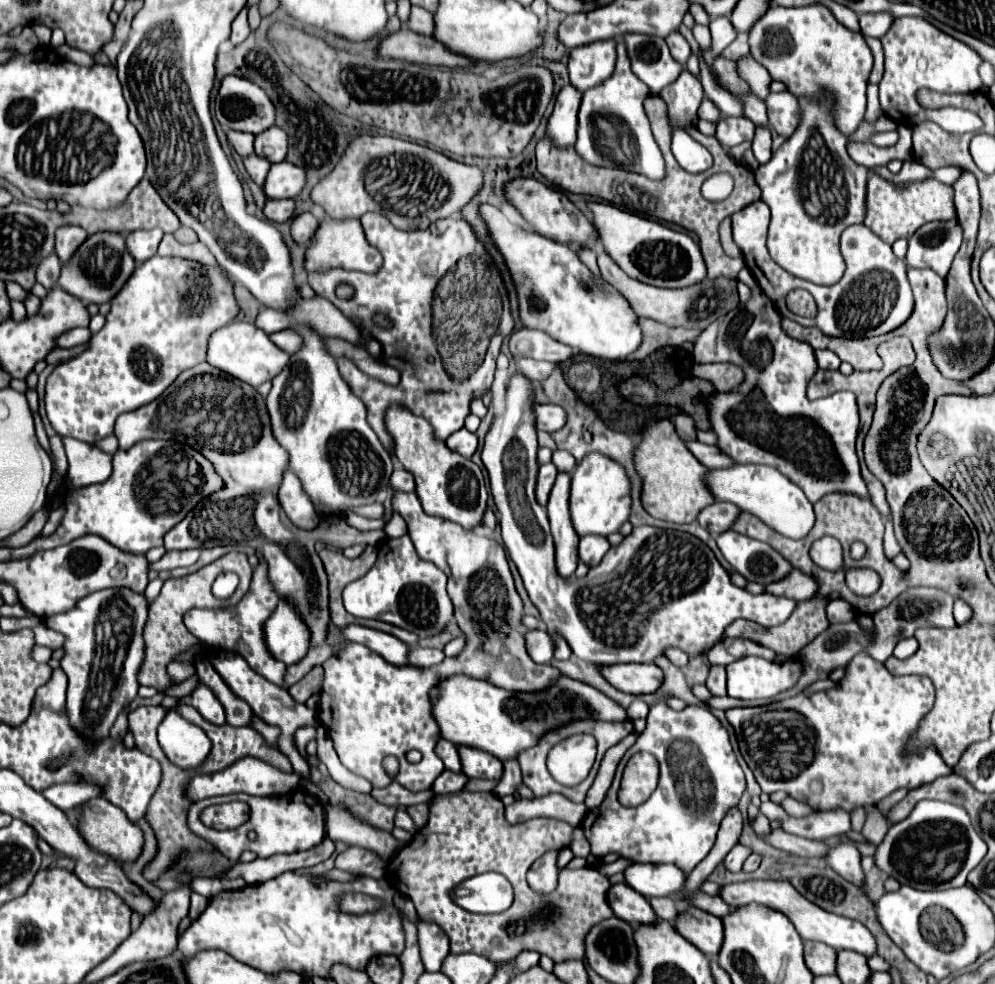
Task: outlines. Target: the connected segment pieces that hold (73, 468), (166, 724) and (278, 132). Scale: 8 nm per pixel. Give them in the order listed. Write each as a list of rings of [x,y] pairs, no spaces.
[[[63,438],[63,446],[69,460],[67,480],[73,488],[101,483],[109,478],[112,472],[112,454],[73,438]]]
[[[171,708],[159,724],[159,744],[165,756],[181,770],[199,768],[211,750],[207,734],[181,718],[177,708]]]
[[[273,126],[255,136],[255,154],[269,162],[283,162],[287,152],[287,136],[281,128]]]

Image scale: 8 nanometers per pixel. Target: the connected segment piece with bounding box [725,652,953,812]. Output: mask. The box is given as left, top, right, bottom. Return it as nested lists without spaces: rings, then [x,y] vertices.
[[[859,652],[845,668],[845,678],[827,690],[821,690],[821,682],[815,682],[797,696],[759,708],[731,708],[725,716],[735,728],[739,750],[765,794],[783,790],[815,810],[843,808],[851,812],[857,806],[875,806],[903,786],[919,788],[953,772],[937,756],[935,748],[925,748],[911,758],[901,756],[905,742],[919,720],[933,708],[933,702],[935,688],[927,676],[893,676],[885,664],[873,660],[867,652]]]

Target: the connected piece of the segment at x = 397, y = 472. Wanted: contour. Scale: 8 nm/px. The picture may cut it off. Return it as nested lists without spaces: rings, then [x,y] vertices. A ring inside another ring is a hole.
[[[397,466],[391,474],[391,488],[393,488],[393,492],[413,492],[415,480],[409,472],[405,472],[405,468]]]

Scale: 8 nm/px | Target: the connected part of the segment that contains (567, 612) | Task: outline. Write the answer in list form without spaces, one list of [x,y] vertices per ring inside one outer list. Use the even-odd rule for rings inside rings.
[[[517,372],[507,388],[505,412],[491,426],[485,446],[483,446],[483,464],[489,472],[491,494],[499,510],[499,524],[503,530],[503,542],[511,560],[515,562],[523,584],[531,596],[531,602],[541,612],[541,618],[547,624],[549,634],[559,632],[573,654],[593,666],[601,664],[623,664],[623,662],[653,662],[663,654],[667,646],[677,646],[689,656],[701,654],[705,648],[711,648],[723,638],[723,630],[737,618],[753,620],[765,628],[783,624],[795,610],[795,600],[779,598],[771,594],[751,594],[745,588],[731,584],[729,574],[717,562],[711,548],[695,538],[693,534],[679,530],[661,530],[653,526],[633,528],[629,536],[623,538],[619,546],[611,546],[599,566],[591,568],[585,578],[579,582],[565,580],[555,576],[555,550],[549,530],[547,512],[537,504],[533,496],[535,478],[537,478],[537,434],[535,434],[535,416],[533,416],[533,388],[531,382]]]

